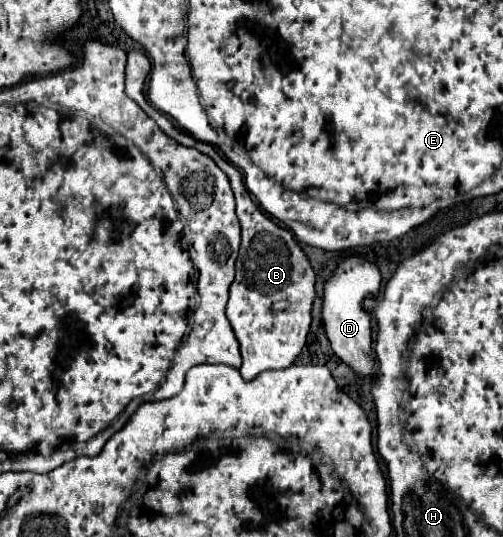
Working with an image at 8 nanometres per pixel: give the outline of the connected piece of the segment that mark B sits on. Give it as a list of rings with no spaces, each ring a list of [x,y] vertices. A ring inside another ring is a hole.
[[[131,51],[127,57],[127,77],[125,77],[125,93],[131,97],[161,129],[165,135],[175,139],[185,147],[193,147],[207,157],[211,157],[229,177],[235,201],[237,201],[237,217],[241,223],[241,249],[237,259],[237,275],[231,283],[229,301],[227,301],[227,319],[235,331],[235,337],[241,345],[241,377],[245,381],[253,381],[261,371],[267,369],[285,369],[295,357],[301,353],[309,325],[311,325],[311,305],[315,299],[315,273],[301,251],[295,237],[275,225],[269,217],[261,213],[261,209],[253,203],[249,191],[243,185],[241,173],[227,159],[223,159],[209,143],[197,141],[177,129],[173,121],[169,121],[163,113],[153,109],[153,105],[145,97],[145,79],[151,71],[151,61],[141,51]]]

